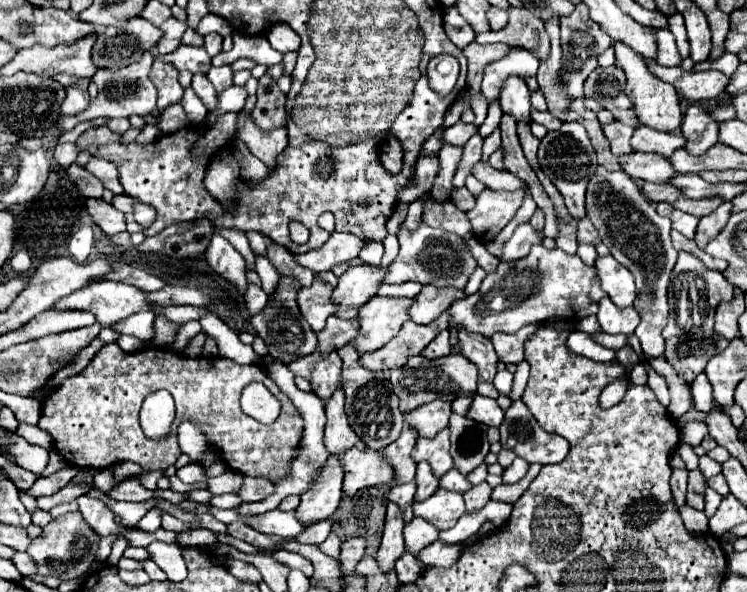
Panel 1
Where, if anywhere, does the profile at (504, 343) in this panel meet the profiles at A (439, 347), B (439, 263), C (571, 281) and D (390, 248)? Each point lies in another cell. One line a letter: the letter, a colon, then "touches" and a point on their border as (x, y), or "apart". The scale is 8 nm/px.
A: apart
B: apart
C: touches (514, 331)
D: apart

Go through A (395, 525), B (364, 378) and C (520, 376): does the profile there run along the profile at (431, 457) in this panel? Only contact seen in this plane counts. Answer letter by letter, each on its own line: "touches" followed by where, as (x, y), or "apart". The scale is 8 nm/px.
A: apart
B: apart
C: apart

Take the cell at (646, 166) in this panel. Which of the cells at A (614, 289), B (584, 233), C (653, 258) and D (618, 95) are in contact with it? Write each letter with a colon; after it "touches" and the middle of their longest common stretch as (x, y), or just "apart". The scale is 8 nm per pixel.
A: apart
B: apart
C: touches (627, 174)
D: apart

